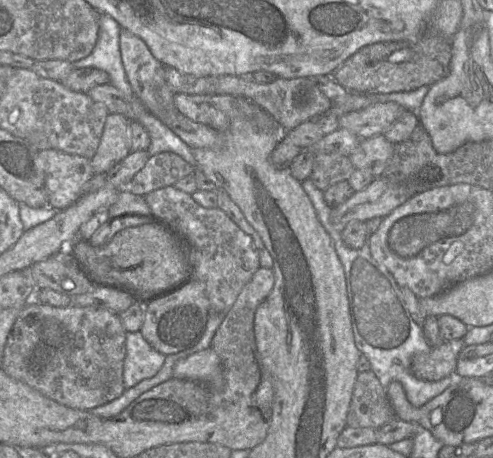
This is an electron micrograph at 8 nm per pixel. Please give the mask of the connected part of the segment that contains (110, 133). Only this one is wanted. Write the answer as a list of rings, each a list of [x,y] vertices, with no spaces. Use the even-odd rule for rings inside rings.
[[[110,113],[105,121],[99,146],[90,159],[95,174],[110,170],[131,152],[130,120]]]

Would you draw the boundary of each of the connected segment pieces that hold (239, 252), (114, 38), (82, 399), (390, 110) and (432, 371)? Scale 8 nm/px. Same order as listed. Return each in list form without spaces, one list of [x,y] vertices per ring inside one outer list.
[[[174,186],[154,190],[144,196],[151,213],[172,235],[178,244],[183,260],[187,266],[184,284],[193,278],[202,281],[206,287],[211,311],[227,313],[236,301],[242,288],[249,282],[260,268],[259,256],[249,235],[243,232],[219,207],[205,208],[197,204],[191,194],[185,193]]]
[[[106,14],[99,15],[98,39],[93,51],[85,58],[74,61],[74,68],[97,68],[109,75],[109,84],[128,97],[135,96],[127,80],[120,52],[119,23]]]
[[[37,302],[23,306],[8,335],[1,369],[47,398],[78,410],[106,404],[125,391],[123,366],[126,356],[126,330],[119,314],[95,307],[54,307]]]
[[[375,102],[361,110],[340,116],[339,128],[349,130],[360,139],[383,135],[404,111],[395,102]]]
[[[463,339],[445,341],[428,353],[413,356],[410,371],[418,379],[438,381],[454,373],[458,357],[465,344]]]

